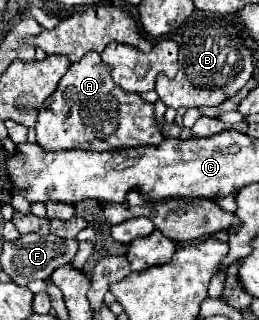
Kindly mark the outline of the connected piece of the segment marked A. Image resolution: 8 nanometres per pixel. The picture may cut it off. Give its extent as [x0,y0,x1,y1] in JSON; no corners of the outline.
[36,54,164,150]

